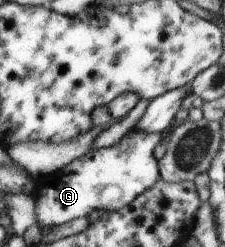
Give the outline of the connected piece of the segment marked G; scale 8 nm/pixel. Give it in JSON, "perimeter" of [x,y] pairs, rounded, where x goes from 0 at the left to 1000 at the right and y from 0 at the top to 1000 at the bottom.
{"perimeter":[[[587,518],[520,583],[387,615],[378,632],[298,664],[271,696],[236,696],[169,725],[142,777],[151,899],[196,923],[378,883],[422,850],[502,858],[582,826],[609,794],[680,757],[711,721],[707,652],[684,607],[716,567],[698,534],[627,534]]]}

